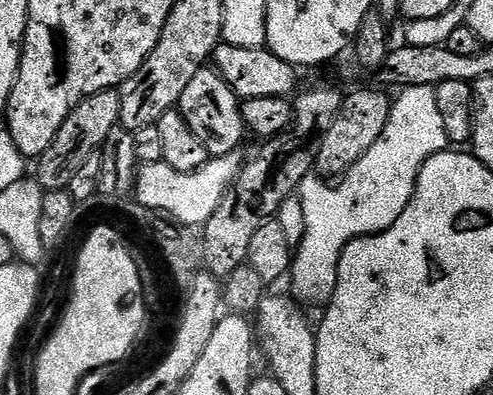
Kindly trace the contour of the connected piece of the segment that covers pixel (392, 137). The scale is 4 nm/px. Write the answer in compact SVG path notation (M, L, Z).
M435 86L405 87L395 96L382 137L333 185L313 173L300 182L302 213L306 213L306 237L295 248L290 280L291 294L301 304L323 309L334 297L338 261L344 247L362 235L380 235L398 217L416 188L418 173L430 157L449 146L442 116L438 113Z

